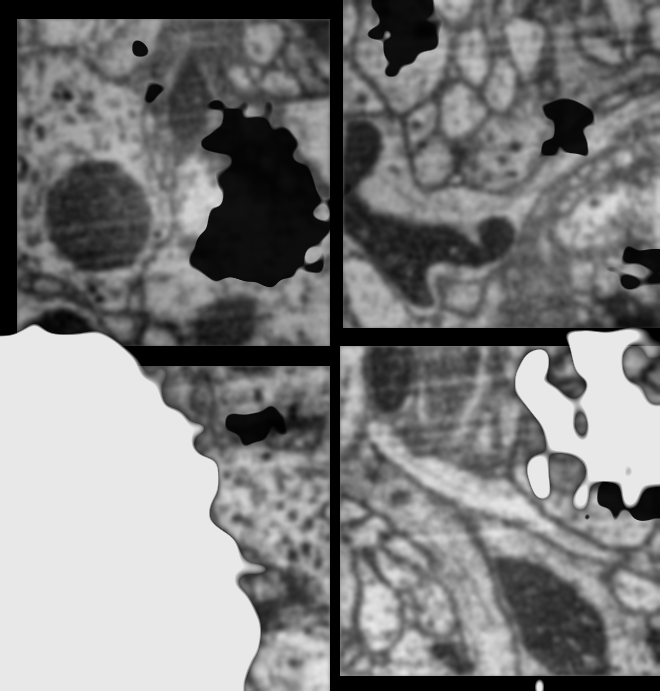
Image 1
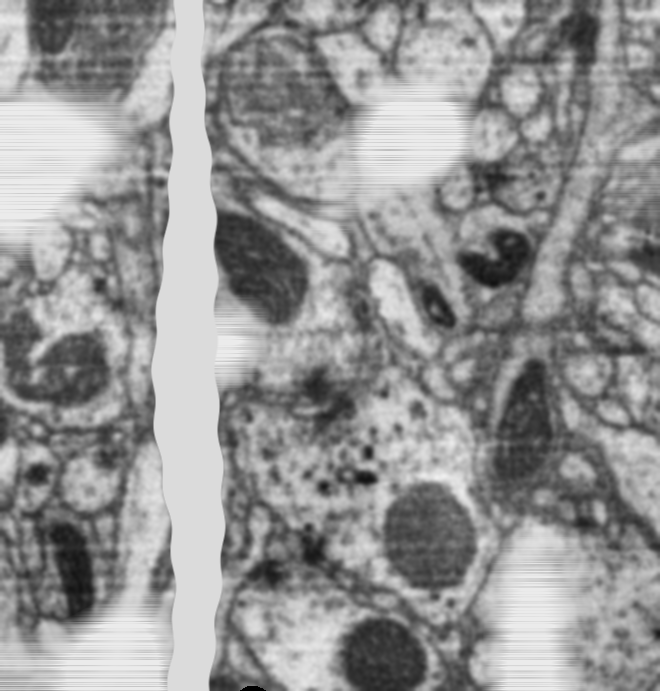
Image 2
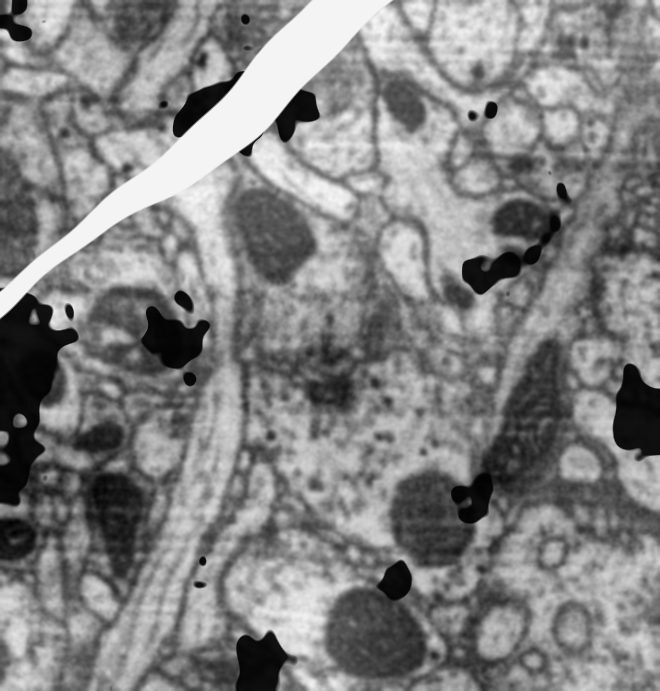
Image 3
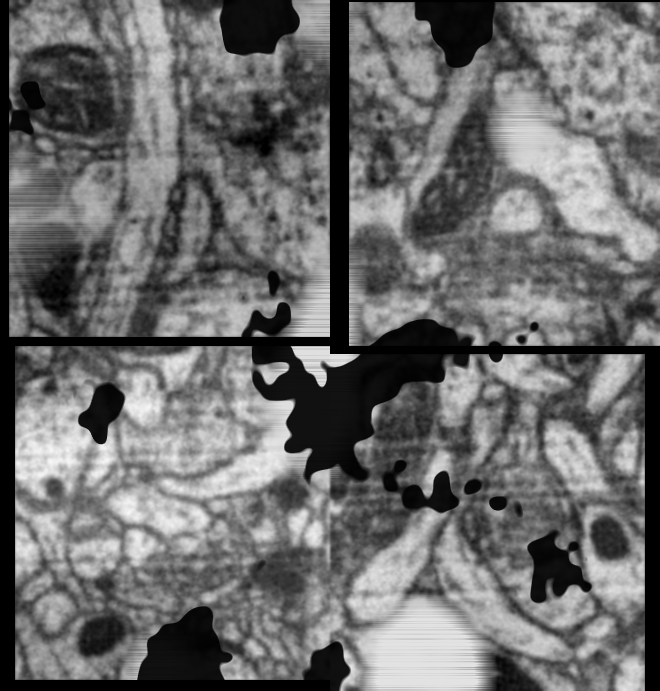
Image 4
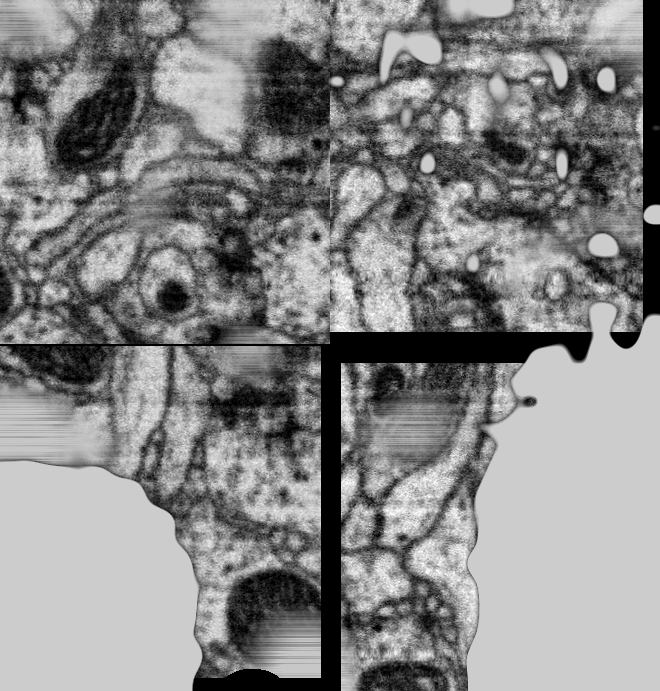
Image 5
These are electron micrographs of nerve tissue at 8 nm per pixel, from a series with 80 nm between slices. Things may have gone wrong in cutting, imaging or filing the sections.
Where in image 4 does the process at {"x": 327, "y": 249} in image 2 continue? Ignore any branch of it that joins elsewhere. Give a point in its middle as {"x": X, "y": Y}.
{"x": 468, "y": 584}

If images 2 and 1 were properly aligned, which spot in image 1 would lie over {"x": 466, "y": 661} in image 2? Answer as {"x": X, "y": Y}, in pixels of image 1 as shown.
{"x": 144, "y": 340}

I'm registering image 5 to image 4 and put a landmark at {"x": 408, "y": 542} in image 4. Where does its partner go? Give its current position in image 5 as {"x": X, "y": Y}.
{"x": 452, "y": 452}

